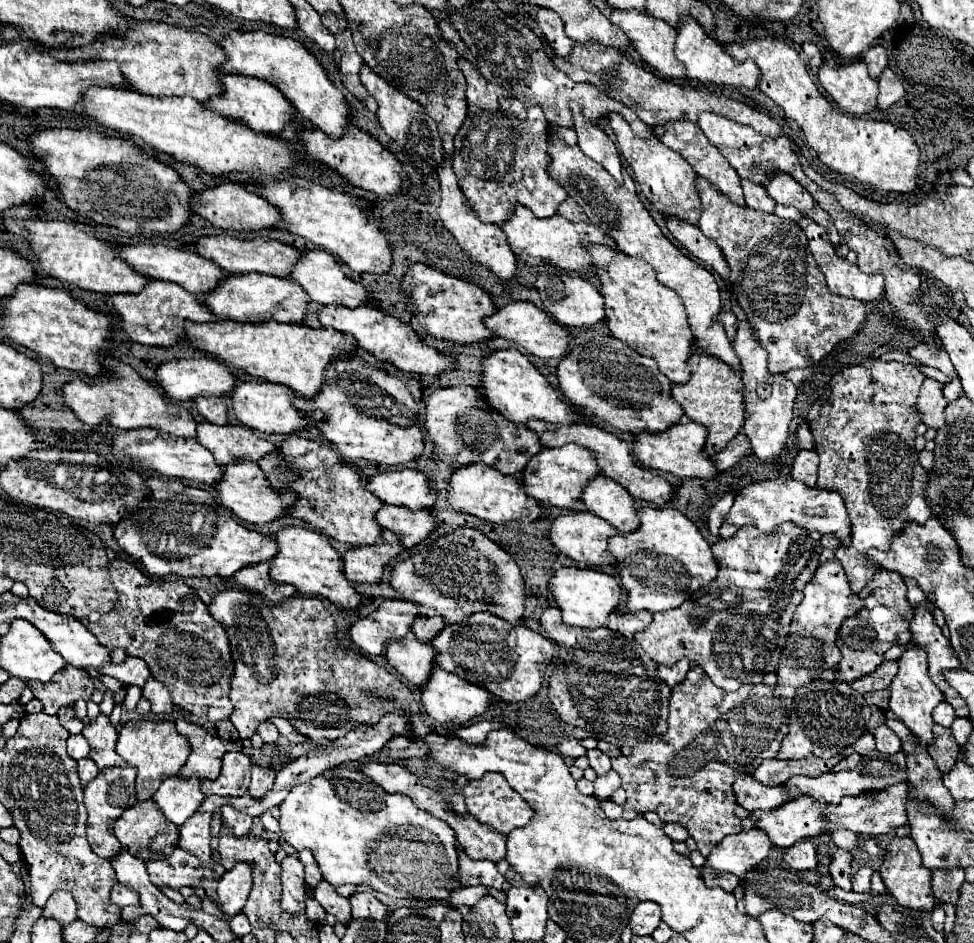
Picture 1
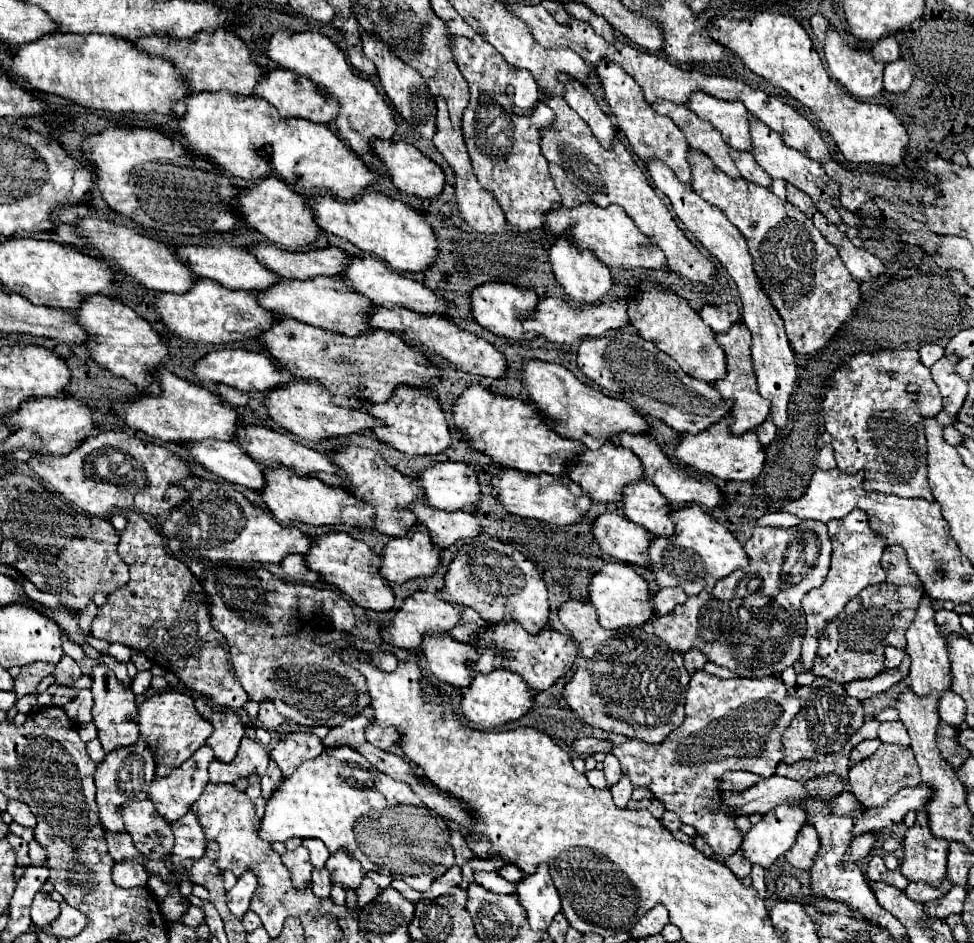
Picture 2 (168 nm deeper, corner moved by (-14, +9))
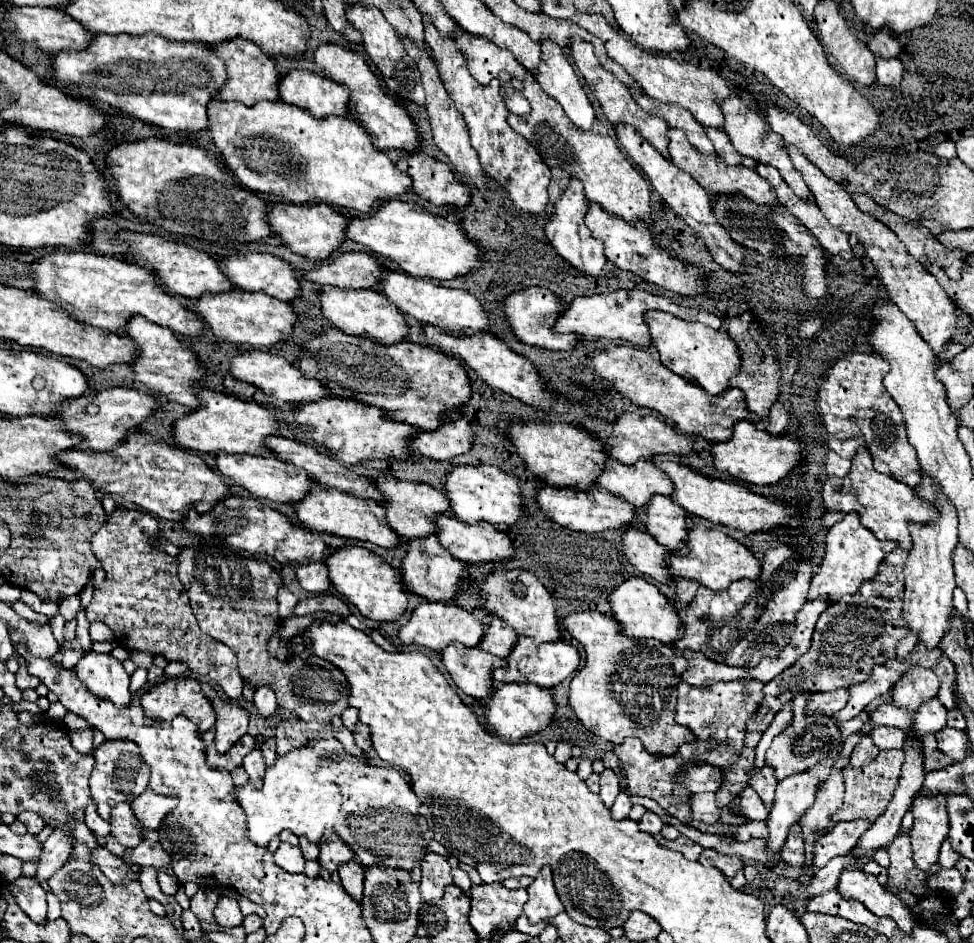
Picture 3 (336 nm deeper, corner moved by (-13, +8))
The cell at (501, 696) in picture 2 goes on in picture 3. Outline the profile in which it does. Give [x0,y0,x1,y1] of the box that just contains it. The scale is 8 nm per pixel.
[483,683,555,741]

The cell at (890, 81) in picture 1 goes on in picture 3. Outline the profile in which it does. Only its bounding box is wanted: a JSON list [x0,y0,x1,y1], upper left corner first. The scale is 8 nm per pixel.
[877,57,903,87]

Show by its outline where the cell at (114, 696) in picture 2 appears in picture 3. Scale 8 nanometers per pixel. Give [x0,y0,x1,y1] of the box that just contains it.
[77,651,133,709]

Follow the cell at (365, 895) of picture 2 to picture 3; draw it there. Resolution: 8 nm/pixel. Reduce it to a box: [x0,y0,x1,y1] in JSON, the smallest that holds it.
[339,859,365,901]

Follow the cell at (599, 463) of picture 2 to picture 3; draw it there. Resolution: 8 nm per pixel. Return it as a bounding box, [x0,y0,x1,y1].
[597,459,673,509]

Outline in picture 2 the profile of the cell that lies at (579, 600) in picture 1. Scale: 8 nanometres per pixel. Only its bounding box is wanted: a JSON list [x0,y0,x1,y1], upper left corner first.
[588,562,654,630]

